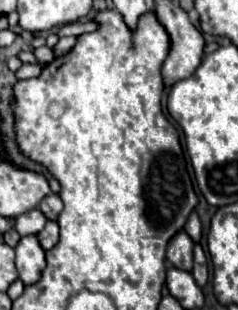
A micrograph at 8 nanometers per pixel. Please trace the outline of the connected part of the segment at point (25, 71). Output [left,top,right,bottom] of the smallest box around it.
[16,63,42,79]

